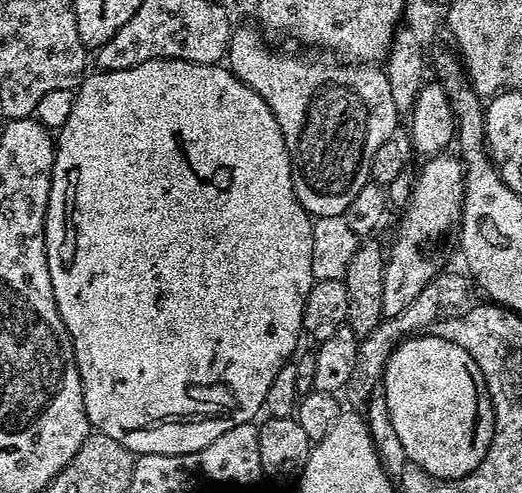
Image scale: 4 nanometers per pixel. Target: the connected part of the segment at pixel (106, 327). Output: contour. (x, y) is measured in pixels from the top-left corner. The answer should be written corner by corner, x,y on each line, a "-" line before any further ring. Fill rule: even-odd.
153,58
144,64
136,64
127,70
103,70
90,72
83,77
77,87
72,104
72,113
64,128
56,134
56,153
54,155
54,171
50,181
50,195
46,209
46,255
48,256
48,272
52,276
52,292
56,296
56,304
60,316
66,325
70,343
74,349
76,368
80,372
80,384
84,396
84,408
91,427
104,436
112,436
116,444
124,444
135,456
143,454
187,454
196,452
216,436
224,436
224,432
233,426
245,422
254,422
257,414
263,413
268,396
268,387
276,380
276,372
287,365
295,357
294,349
298,346
298,337
303,337
302,317
304,304
308,300
308,292
316,281
312,272
312,215
298,203
298,197
292,184
292,168
288,148
284,144
284,136
280,132
280,124
276,124
276,116
272,116
272,108
252,88
248,88
229,68
222,64
205,66
199,62
185,62
179,58

